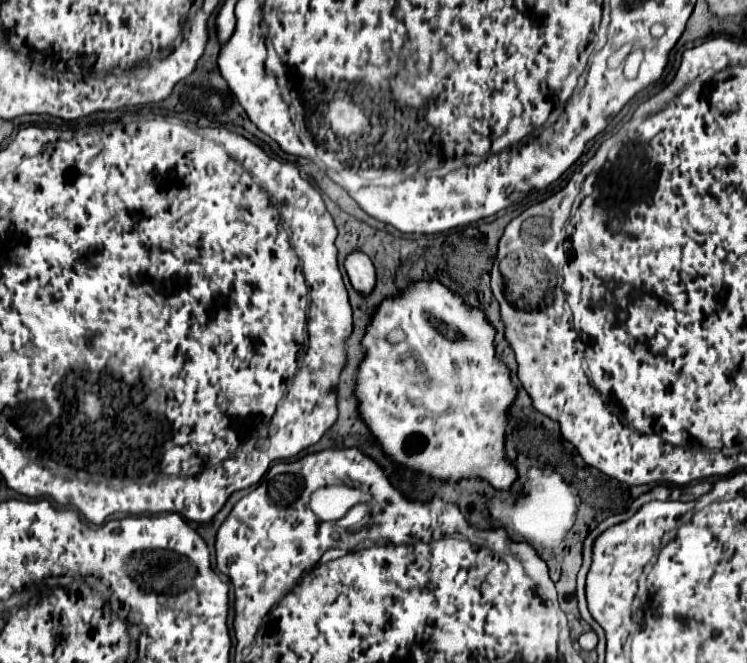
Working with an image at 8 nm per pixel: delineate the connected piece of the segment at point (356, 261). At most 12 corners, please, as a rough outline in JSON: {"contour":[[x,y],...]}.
{"contour":[[354,251],[344,267],[352,287],[370,295],[376,269],[368,255]]}

